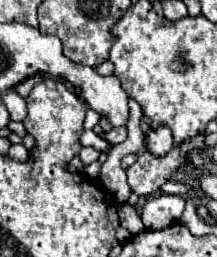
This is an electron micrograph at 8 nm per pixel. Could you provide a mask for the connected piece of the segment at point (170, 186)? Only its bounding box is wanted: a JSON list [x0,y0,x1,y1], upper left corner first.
[160,181,192,195]

